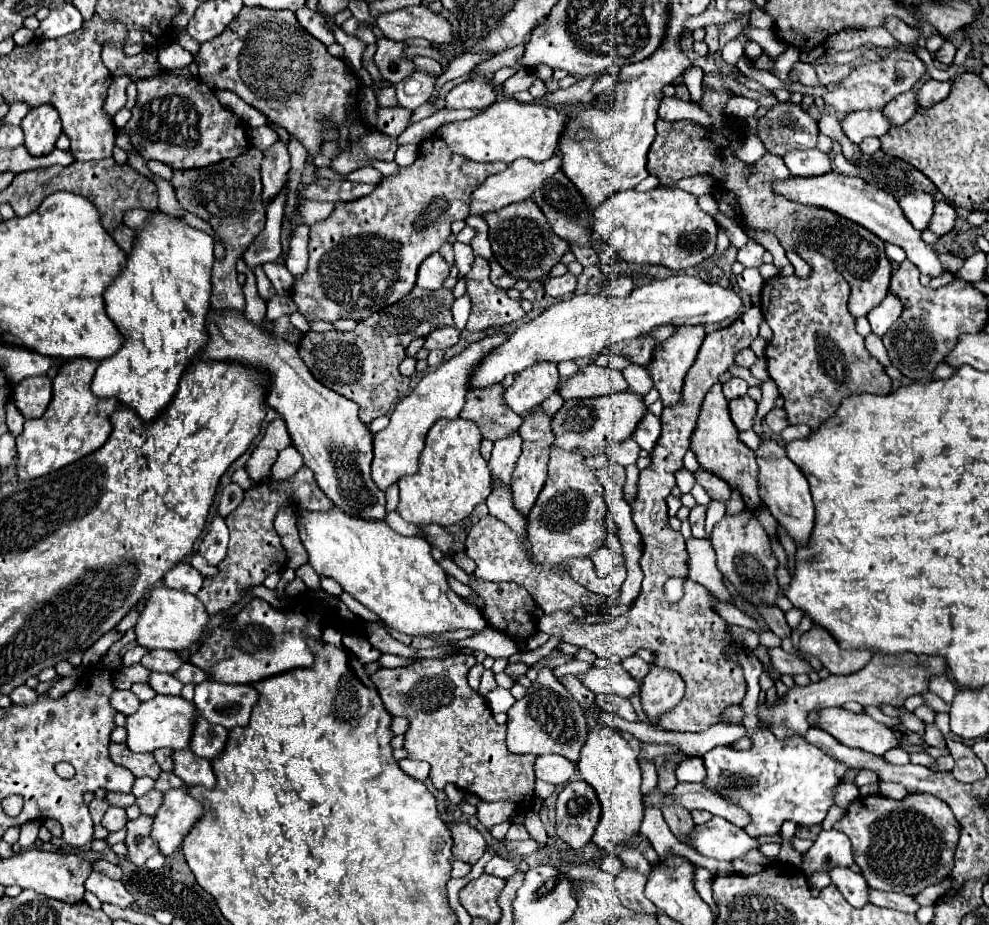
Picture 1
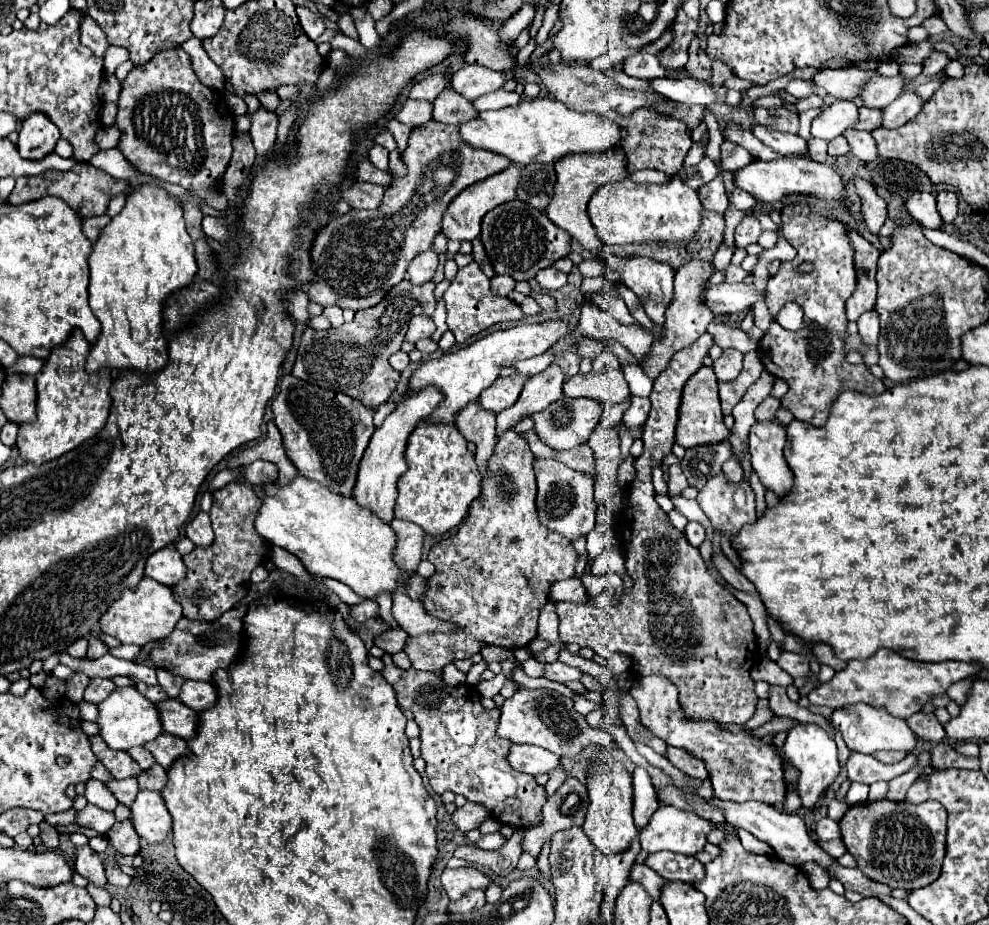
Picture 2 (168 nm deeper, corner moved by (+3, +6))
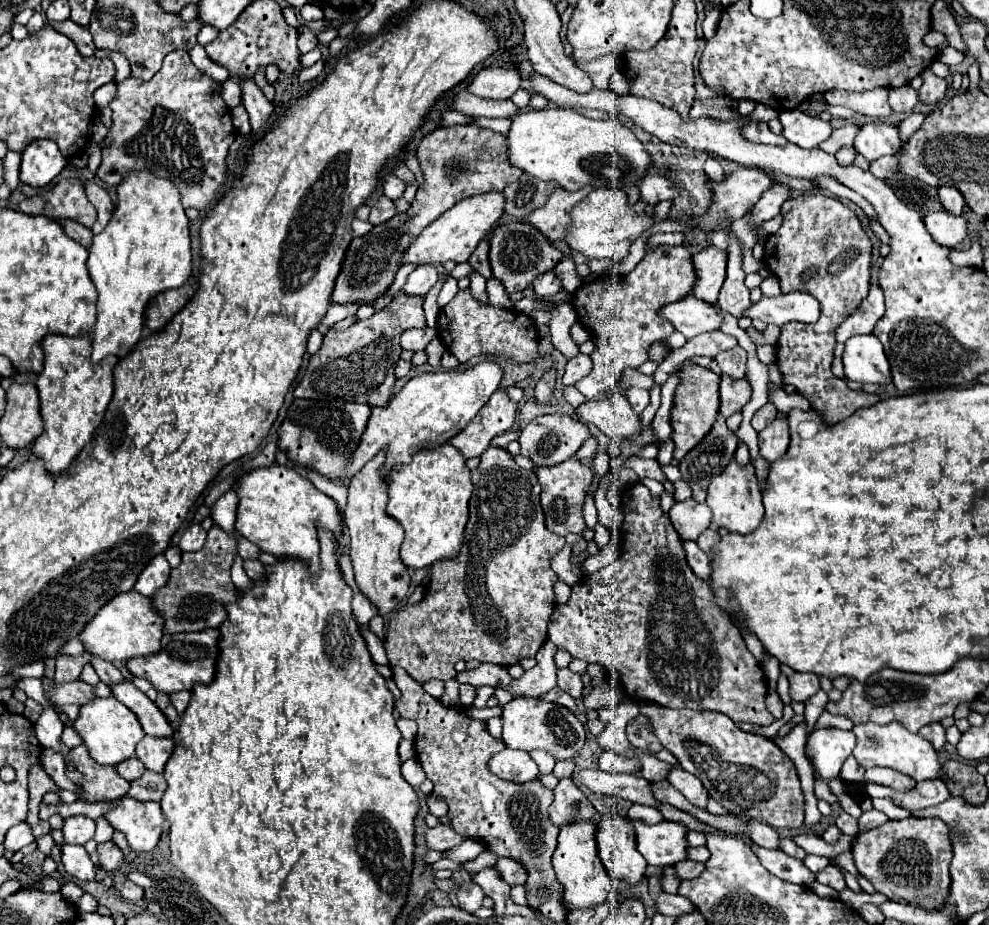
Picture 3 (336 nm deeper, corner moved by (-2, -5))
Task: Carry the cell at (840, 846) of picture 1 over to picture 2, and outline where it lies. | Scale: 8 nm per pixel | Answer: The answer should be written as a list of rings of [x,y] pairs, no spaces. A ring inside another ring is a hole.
[[[821,818],[815,826],[815,832],[819,836],[819,840],[833,840],[833,838],[841,838],[841,830],[839,830],[839,822],[831,820],[831,818]]]

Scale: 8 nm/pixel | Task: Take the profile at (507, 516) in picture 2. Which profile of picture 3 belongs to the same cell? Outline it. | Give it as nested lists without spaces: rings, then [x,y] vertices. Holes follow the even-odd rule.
[[[488,447],[480,459],[482,463],[472,471],[474,493],[470,499],[470,519],[458,557],[434,563],[426,597],[416,605],[406,605],[392,613],[386,625],[386,653],[390,665],[406,669],[420,683],[430,679],[450,681],[456,675],[456,661],[478,659],[504,667],[516,665],[524,657],[536,657],[548,639],[548,623],[556,603],[554,585],[558,583],[550,559],[566,541],[550,533],[544,525],[540,483],[534,471],[518,467],[514,457],[502,447]]]

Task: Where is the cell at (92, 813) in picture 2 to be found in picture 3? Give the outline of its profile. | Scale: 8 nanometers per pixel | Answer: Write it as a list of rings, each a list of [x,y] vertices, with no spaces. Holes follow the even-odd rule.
[[[76,815],[76,817],[68,817],[64,819],[64,839],[66,843],[74,843],[74,845],[84,845],[86,841],[94,839],[94,831],[96,831],[96,823],[84,815]]]

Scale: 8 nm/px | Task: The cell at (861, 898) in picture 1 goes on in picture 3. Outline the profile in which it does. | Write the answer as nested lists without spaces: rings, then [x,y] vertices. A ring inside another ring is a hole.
[[[784,837],[784,839],[780,839],[780,847],[778,847],[780,851],[784,851],[786,855],[790,855],[790,857],[796,857],[796,859],[804,859],[804,849],[802,847],[798,847],[796,843],[794,843],[794,839],[792,837]]]

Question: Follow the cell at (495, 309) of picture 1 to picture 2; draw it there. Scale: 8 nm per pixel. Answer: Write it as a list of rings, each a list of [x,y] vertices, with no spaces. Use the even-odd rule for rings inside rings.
[[[477,262],[467,264],[465,268],[461,268],[455,276],[455,280],[451,282],[451,286],[445,290],[443,294],[445,306],[447,306],[447,326],[449,330],[455,334],[455,340],[461,344],[467,338],[483,332],[485,328],[493,326],[493,324],[501,324],[501,322],[519,322],[525,318],[523,310],[519,308],[519,304],[515,304],[509,298],[497,296],[491,292],[489,288],[489,278],[481,272]]]

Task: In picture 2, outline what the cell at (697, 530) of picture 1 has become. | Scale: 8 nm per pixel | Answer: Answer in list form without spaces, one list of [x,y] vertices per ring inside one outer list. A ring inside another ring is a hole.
[[[689,522],[685,526],[685,536],[687,536],[687,540],[689,540],[691,546],[699,548],[701,542],[705,540],[705,530],[703,530],[703,526],[699,522]]]

